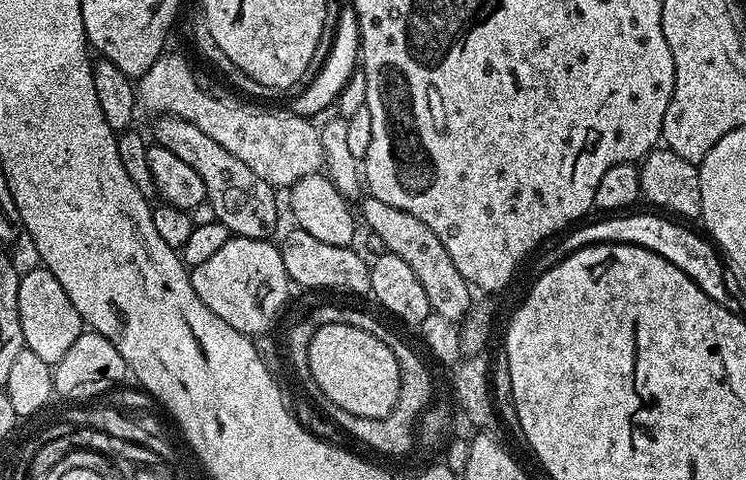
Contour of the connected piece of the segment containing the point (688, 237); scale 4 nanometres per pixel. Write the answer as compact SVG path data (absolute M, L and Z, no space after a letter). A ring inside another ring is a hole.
M633 211L631 214L616 214L611 218L604 218L608 220L598 221L597 224L585 223L583 226L573 227L563 237L563 239L565 238L565 248L560 244L552 244L556 242L541 244L534 252L534 261L536 260L535 271L537 273L547 272L555 261L564 259L566 249L586 248L590 244L633 244L639 248L650 250L662 258L666 258L666 262L678 266L678 270L685 272L696 283L698 290L702 290L714 302L722 305L729 303L728 280L724 277L725 261L722 259L721 253L699 231L697 231L698 233L691 232L690 229L683 228L683 226L688 227L683 223L677 222L667 215L657 214L655 211L652 211L653 213L635 212ZM655 214L660 216L655 216ZM584 226L585 228L580 228Z

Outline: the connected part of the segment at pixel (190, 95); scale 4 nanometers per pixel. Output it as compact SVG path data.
M161 55L154 66L139 77L138 100L146 111L192 122L277 190L291 189L302 178L324 168L320 130L309 117L299 116L287 107L263 108L264 104L260 102L227 104L200 89L191 66L182 57L168 55Z

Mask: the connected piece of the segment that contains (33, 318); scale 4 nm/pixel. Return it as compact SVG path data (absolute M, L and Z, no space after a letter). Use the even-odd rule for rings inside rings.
M43 266L32 268L28 273L25 271L20 277L18 318L25 348L38 354L42 362L53 366L62 358L62 354L66 354L66 350L70 350L70 346L74 346L74 342L86 328L74 302L66 298L66 290L62 290L58 278L54 278L54 274L50 274L50 270Z

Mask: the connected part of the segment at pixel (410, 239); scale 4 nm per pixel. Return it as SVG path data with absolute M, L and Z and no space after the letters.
M371 194L365 195L360 208L358 204L358 216L363 223L364 220L368 223L366 228L369 233L382 238L387 251L402 258L402 262L414 270L418 282L422 282L422 288L426 290L426 298L430 298L432 311L446 319L460 322L473 306L474 289L466 278L462 278L462 274L458 274L458 266L454 266L450 254L446 254L446 246L438 242L438 234L434 234L426 222L414 218L414 214L406 214Z

